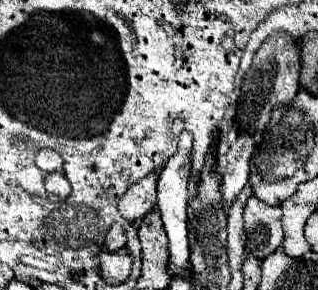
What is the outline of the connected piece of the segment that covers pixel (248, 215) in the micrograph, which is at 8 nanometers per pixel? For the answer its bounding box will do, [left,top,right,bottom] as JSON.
[244,197,282,259]

